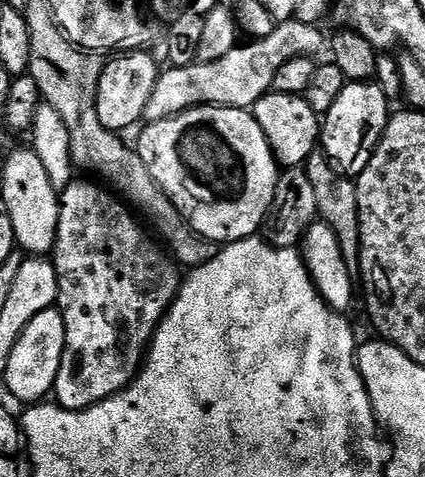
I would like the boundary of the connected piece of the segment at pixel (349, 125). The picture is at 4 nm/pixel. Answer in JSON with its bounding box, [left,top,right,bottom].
[319,81,391,177]

